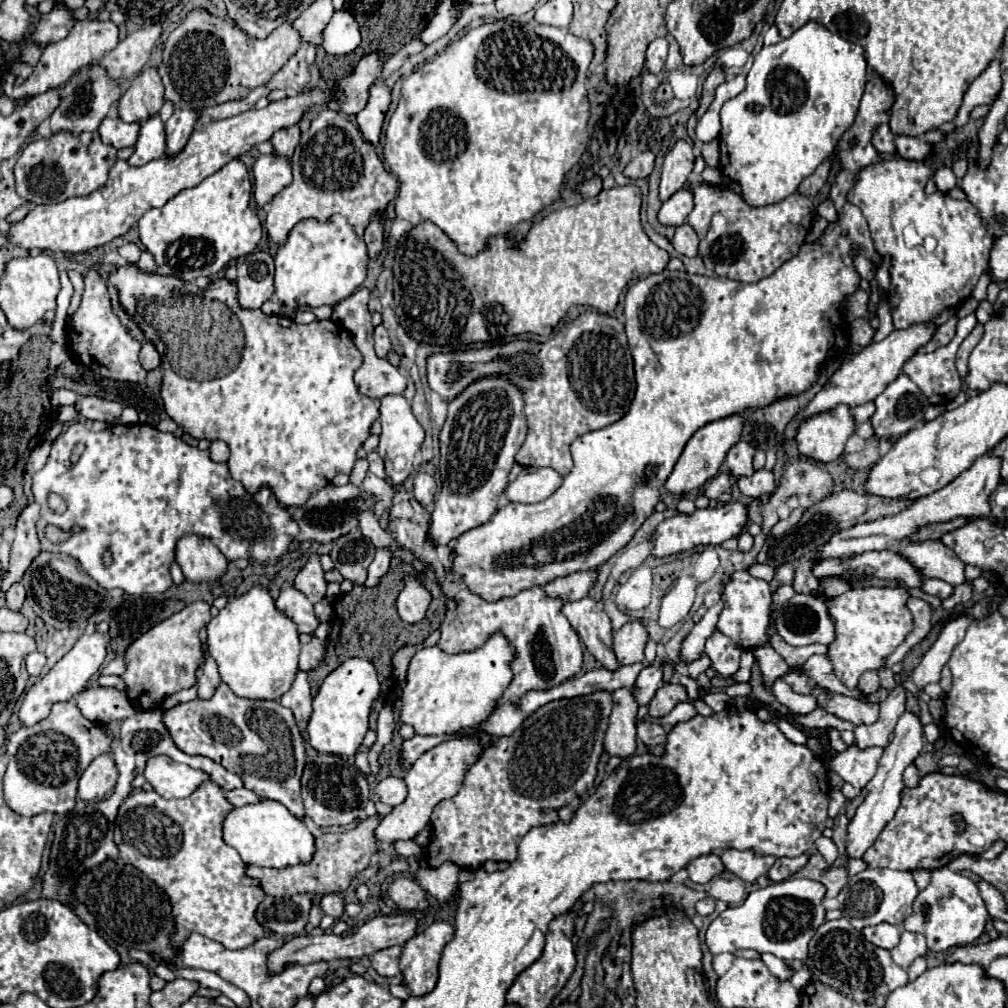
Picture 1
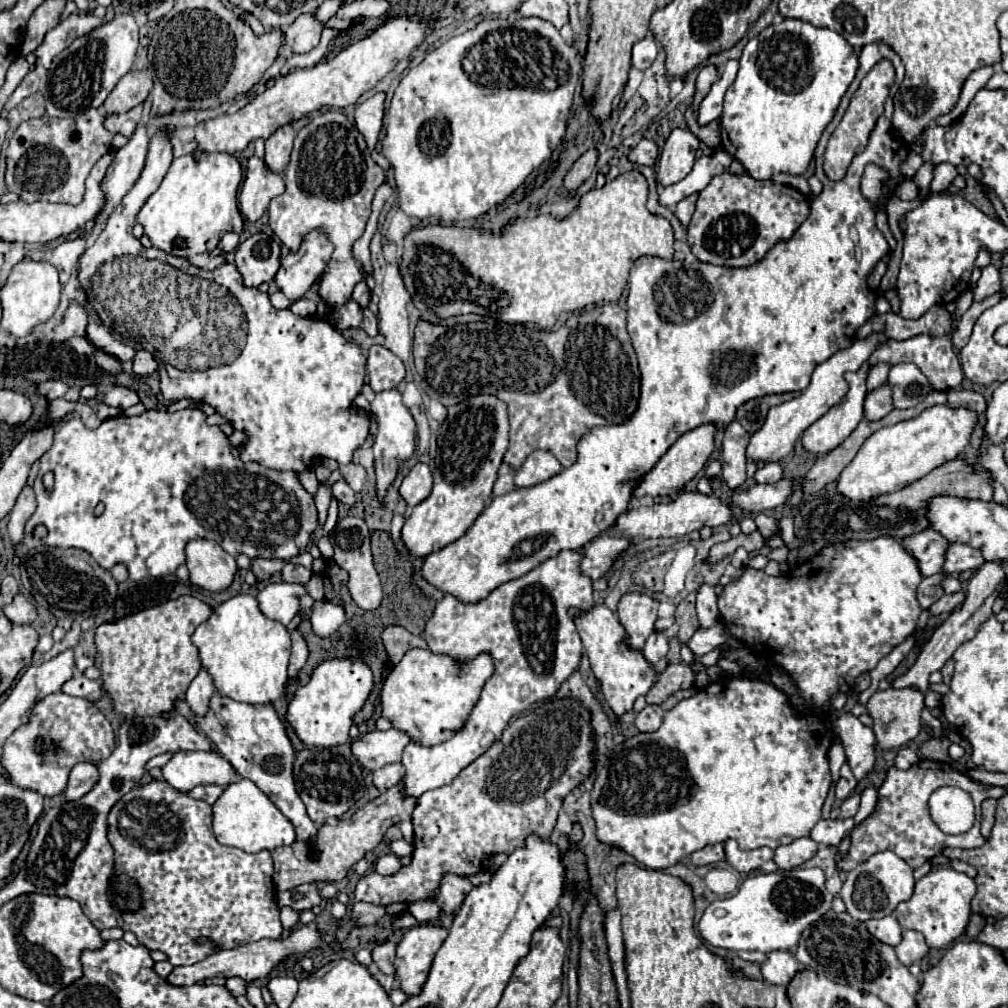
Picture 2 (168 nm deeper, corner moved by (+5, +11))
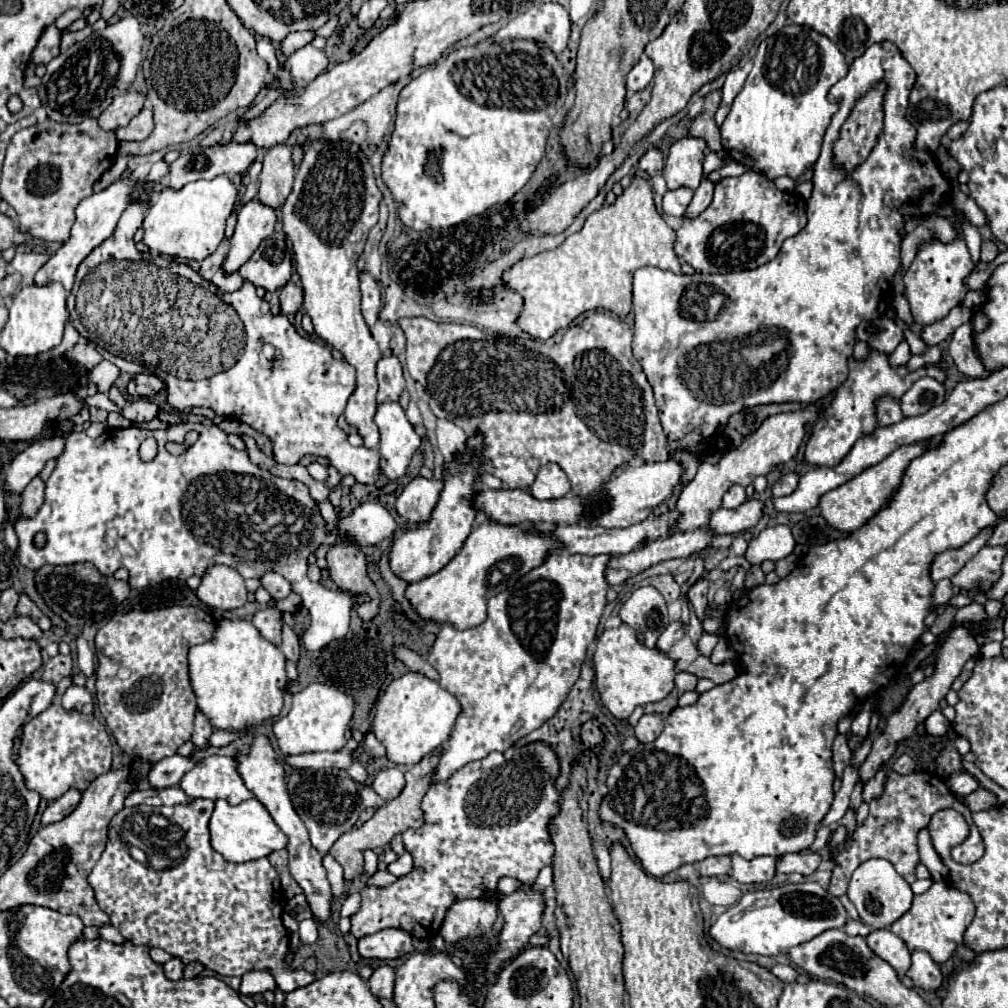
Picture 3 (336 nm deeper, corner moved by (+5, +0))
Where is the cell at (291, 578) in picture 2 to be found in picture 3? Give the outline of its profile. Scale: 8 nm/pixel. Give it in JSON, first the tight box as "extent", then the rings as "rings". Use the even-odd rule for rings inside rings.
{"extent":[260,572,292,600],"rings":[[[266,572],[262,578],[260,578],[262,586],[268,590],[268,594],[274,598],[274,600],[282,600],[286,598],[290,592],[292,592],[292,586],[286,578],[282,578],[280,574],[276,572]]]}

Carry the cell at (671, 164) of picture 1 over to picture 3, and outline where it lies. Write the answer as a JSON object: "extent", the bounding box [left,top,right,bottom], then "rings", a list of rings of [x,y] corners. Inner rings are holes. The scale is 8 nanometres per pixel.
{"extent":[662,136,706,190],"rings":[[[692,136],[676,140],[670,146],[666,166],[662,170],[662,176],[666,178],[670,190],[678,190],[684,186],[696,190],[700,186],[704,148],[706,142]]]}

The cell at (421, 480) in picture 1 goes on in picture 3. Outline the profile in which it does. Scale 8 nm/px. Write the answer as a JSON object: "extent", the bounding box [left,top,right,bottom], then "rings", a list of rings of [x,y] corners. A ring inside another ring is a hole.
{"extent":[396,476,442,522],"rings":[[[416,476],[398,496],[396,510],[404,520],[422,522],[434,510],[438,502],[438,492],[442,490],[442,480],[426,480]]]}

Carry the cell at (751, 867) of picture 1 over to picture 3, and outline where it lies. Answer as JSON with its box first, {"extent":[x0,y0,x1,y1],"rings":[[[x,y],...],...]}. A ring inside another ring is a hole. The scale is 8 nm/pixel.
{"extent":[730,854,774,884],"rings":[[[732,854],[732,872],[730,876],[742,884],[762,884],[774,878],[774,864],[772,856],[760,856],[754,860],[744,860],[738,854]]]}

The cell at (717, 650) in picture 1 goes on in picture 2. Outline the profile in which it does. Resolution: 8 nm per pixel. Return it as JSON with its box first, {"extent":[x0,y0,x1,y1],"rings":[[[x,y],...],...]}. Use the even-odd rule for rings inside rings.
{"extent":[696,585,718,627],"rings":[[[702,585],[696,595],[696,613],[700,627],[712,627],[718,621],[718,599],[712,585]]]}

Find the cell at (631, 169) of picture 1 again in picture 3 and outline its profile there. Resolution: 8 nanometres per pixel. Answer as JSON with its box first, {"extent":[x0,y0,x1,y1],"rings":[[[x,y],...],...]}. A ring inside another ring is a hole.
{"extent":[640,148,664,176],"rings":[[[648,148],[648,152],[640,158],[640,170],[648,172],[650,176],[656,176],[662,172],[662,168],[664,168],[664,158],[662,158],[660,150]]]}

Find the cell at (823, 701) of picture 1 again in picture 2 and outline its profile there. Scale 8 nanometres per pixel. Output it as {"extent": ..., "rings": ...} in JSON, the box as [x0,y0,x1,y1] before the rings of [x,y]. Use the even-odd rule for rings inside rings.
{"extent":[868,687,924,751],"rings":[[[906,687],[906,689],[886,689],[876,691],[868,701],[868,711],[874,719],[872,731],[876,735],[876,749],[888,751],[906,745],[910,739],[914,739],[920,731],[920,713],[924,709],[924,695],[918,689]]]}

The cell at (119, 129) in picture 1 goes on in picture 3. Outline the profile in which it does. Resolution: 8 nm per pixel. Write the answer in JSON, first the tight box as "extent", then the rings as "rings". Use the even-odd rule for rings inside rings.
{"extent":[116,106,154,142],"rings":[[[146,106],[136,118],[130,120],[128,126],[116,130],[116,138],[120,142],[126,142],[126,140],[144,140],[146,136],[150,136],[152,128],[154,128],[152,110],[150,110],[150,106]]]}

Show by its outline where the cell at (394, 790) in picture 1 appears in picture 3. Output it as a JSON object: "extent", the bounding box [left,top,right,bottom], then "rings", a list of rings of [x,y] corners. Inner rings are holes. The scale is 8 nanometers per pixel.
{"extent":[372,768,404,800],"rings":[[[388,768],[388,770],[380,770],[374,776],[372,788],[384,798],[384,800],[392,800],[396,798],[402,788],[404,788],[404,772],[398,768]]]}

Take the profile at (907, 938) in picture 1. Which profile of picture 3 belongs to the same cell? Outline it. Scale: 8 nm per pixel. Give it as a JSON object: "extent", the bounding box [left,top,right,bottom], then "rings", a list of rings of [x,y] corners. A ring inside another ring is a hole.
{"extent":[906,950,942,990],"rings":[[[922,950],[912,952],[912,966],[908,968],[906,976],[910,976],[914,984],[924,990],[936,990],[942,984],[942,972],[938,964],[930,958],[928,952]]]}

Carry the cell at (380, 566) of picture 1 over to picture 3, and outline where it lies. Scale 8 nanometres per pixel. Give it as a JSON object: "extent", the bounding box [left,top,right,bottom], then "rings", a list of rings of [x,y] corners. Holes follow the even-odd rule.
{"extent":[374,402,420,480],"rings":[[[398,402],[378,404],[374,422],[380,428],[380,470],[384,472],[384,476],[388,480],[396,480],[396,478],[400,478],[406,472],[406,468],[410,464],[410,458],[418,450],[420,436],[416,434],[416,430],[408,422],[408,418],[406,418],[406,414],[404,414],[404,410],[400,408]]]}

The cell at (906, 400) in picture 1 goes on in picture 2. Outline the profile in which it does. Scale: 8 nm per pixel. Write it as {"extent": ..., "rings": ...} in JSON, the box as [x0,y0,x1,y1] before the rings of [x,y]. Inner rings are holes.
{"extent":[888,363,932,409],"rings":[[[898,363],[890,369],[888,383],[892,385],[892,397],[896,409],[916,407],[918,401],[932,391],[928,377],[914,363]]]}

